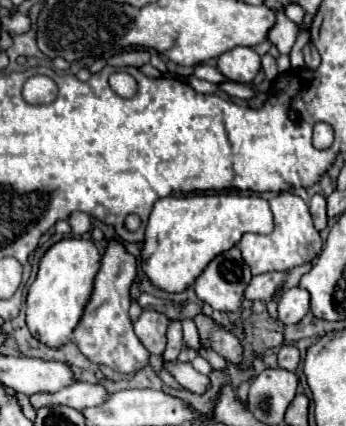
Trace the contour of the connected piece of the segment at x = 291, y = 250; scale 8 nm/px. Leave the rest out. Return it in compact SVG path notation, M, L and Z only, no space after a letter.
M285 191L272 198L269 205L274 214L274 232L268 236L262 234L244 234L240 240L240 252L244 262L248 262L252 274L264 274L274 270L290 270L308 262L314 262L322 250L322 238L314 228L308 204L292 191Z

